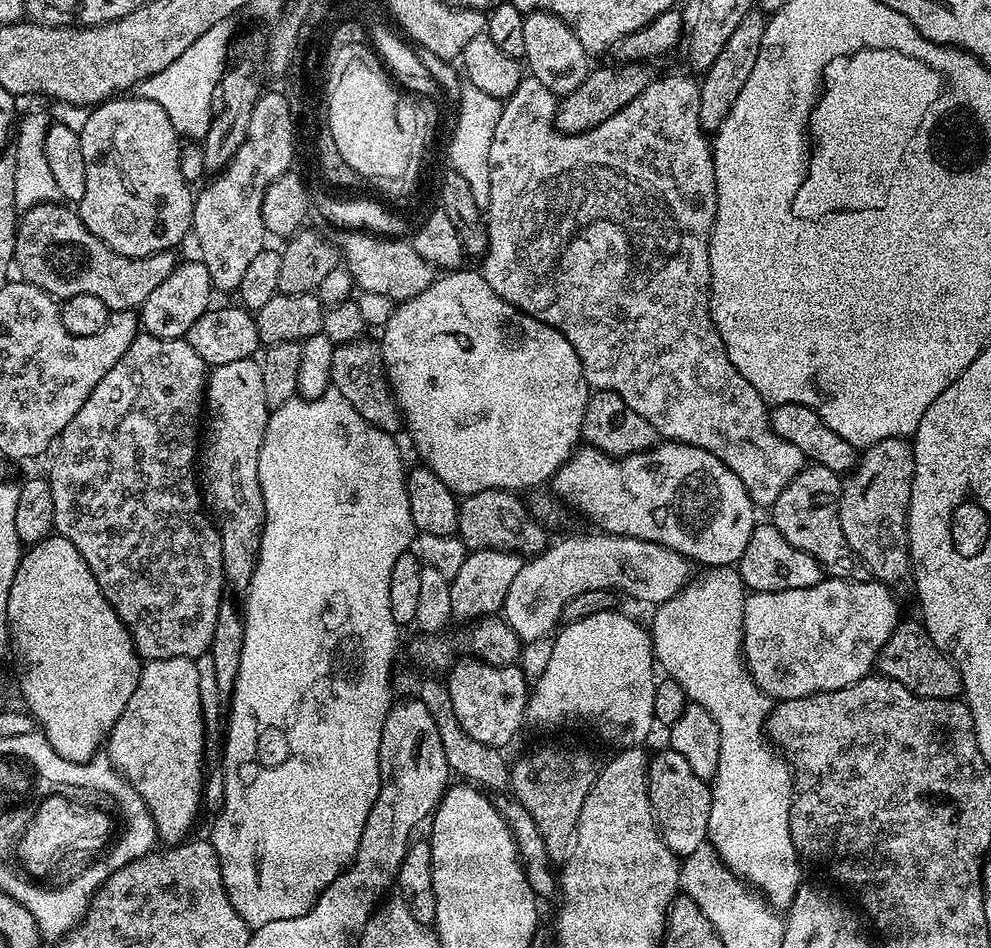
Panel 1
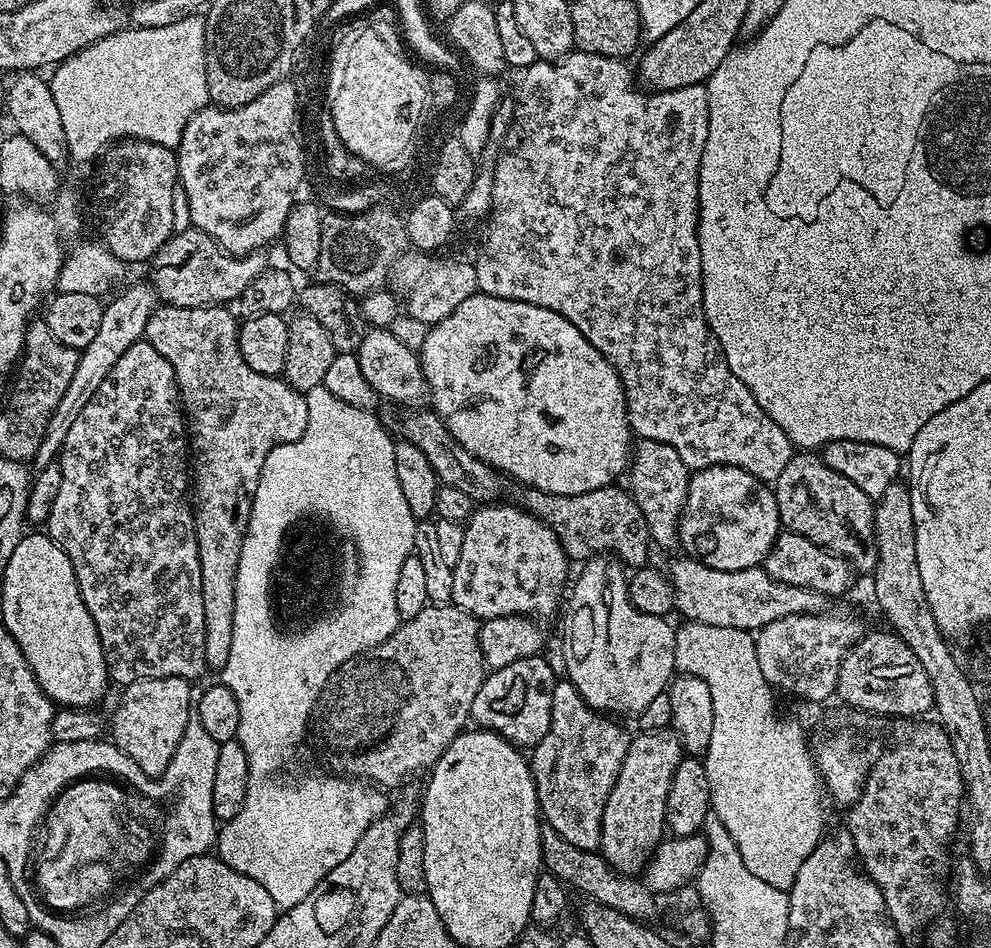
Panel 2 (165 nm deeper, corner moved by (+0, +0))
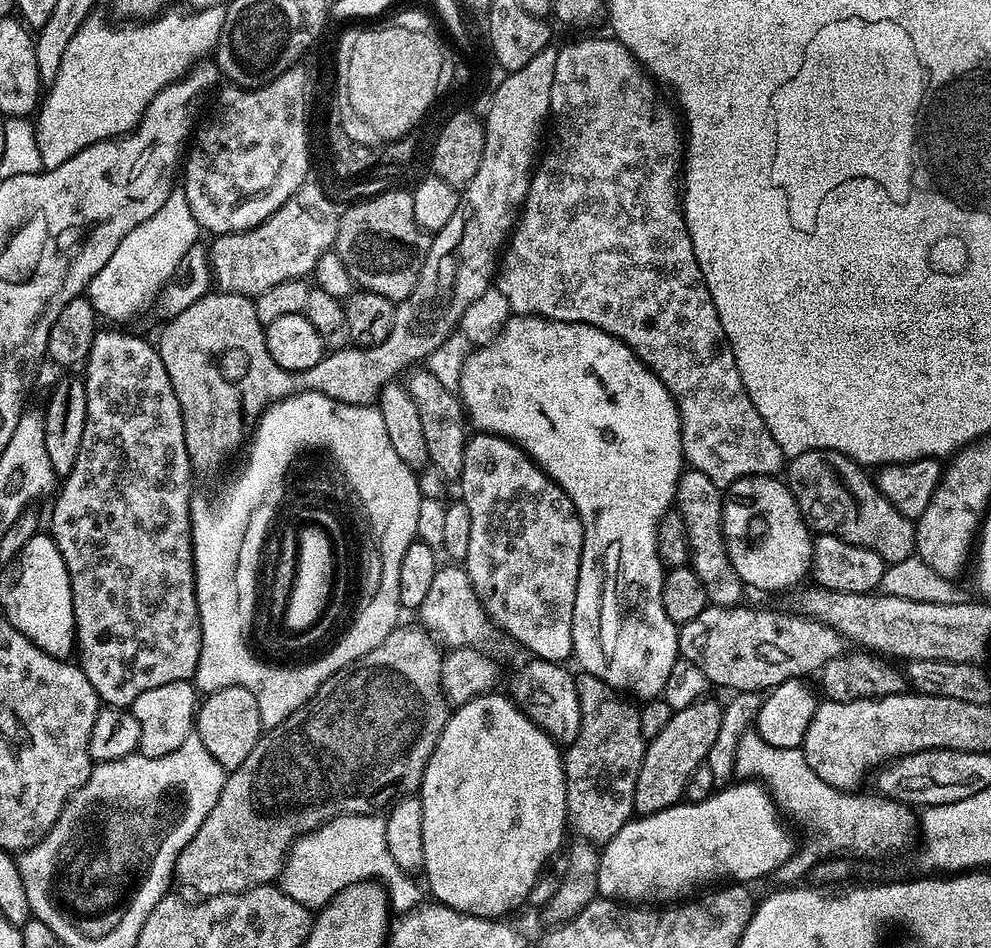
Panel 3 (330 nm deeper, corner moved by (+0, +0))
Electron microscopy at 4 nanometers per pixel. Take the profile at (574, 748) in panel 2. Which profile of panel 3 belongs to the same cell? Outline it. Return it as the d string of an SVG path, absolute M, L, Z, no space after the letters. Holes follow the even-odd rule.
M580 670L575 673L578 706L580 707L580 729L572 744L567 745L563 753L565 802L567 804L566 820L576 831L577 837L592 841L597 846L608 843L628 819L629 813L612 812L616 808L616 783L620 776L636 771L640 767L640 759L644 756L646 737L640 729L640 714L637 705L625 698L615 688L611 688L602 678L594 678L594 674Z

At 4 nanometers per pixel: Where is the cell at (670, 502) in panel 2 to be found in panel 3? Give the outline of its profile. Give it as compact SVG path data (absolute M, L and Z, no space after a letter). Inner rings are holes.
M695 470L681 471L680 480L676 483L674 508L680 513L684 523L684 534L690 553L690 567L701 580L709 605L734 608L741 603L740 595L746 592L746 588L741 584L728 558L728 552L724 549L724 535L720 527L721 507L722 492L713 480Z

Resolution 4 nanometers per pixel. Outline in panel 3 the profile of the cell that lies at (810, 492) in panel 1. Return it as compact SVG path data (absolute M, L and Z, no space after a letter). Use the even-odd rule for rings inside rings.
M803 452L791 457L787 461L788 476L786 483L792 492L793 499L800 515L813 529L824 534L835 534L842 536L846 542L854 546L862 546L866 550L874 550L889 565L899 562L913 555L916 547L916 532L911 519L907 520L905 513L901 509L894 507L888 499L880 493L871 475L867 476L865 469L851 460L848 456L843 456L837 452Z

